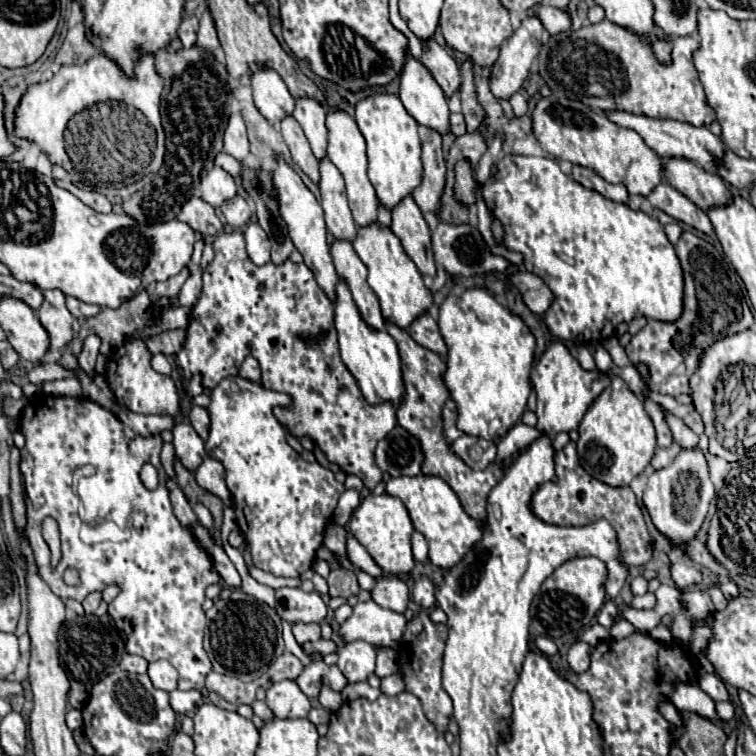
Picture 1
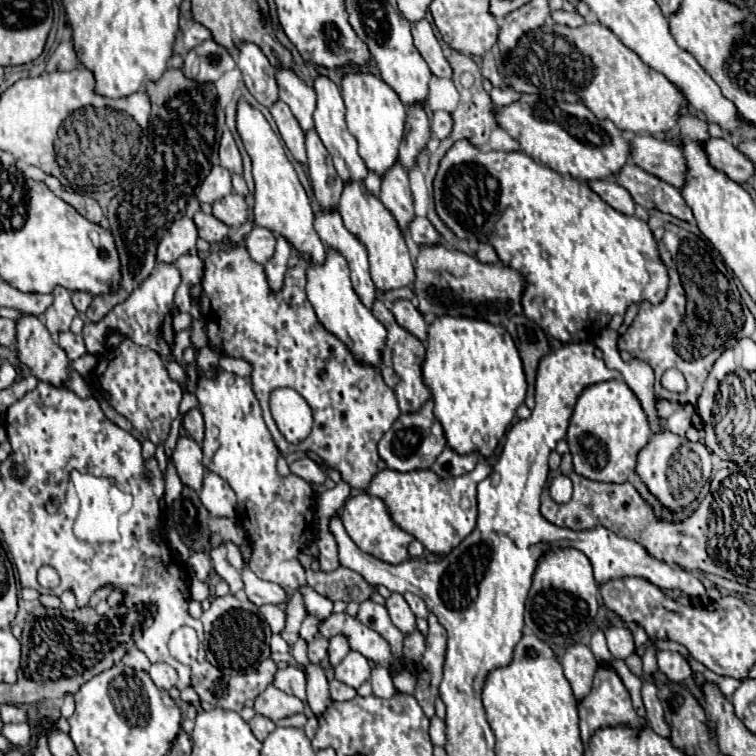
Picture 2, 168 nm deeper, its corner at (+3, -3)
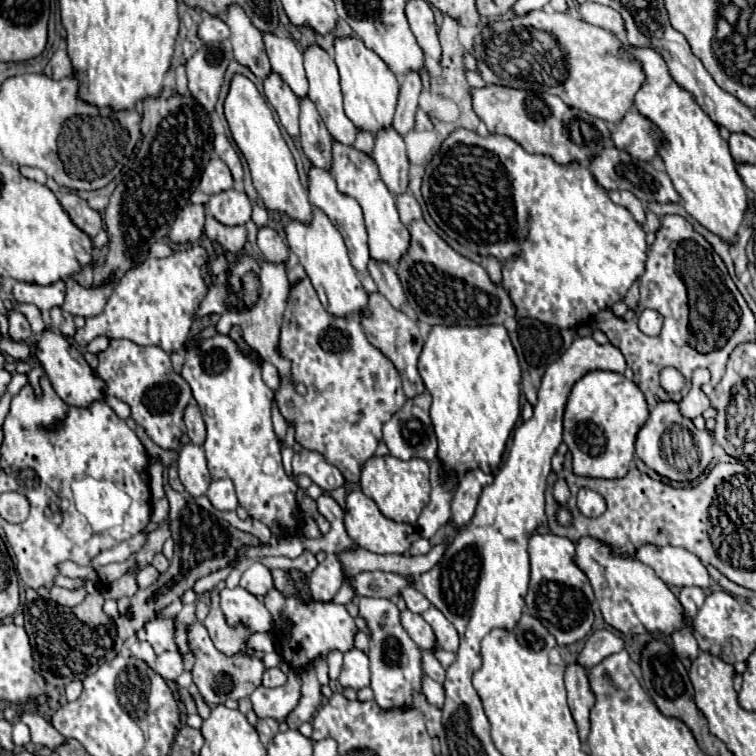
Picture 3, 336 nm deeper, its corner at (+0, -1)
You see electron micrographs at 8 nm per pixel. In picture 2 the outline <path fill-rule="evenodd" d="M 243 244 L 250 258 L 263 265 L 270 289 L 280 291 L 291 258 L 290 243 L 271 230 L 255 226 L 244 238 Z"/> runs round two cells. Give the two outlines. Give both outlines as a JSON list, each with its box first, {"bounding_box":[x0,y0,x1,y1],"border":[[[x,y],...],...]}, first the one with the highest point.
[{"bounding_box":[244,226,276,264],"border":[[[255,226],[252,231],[244,238],[244,247],[248,250],[248,255],[254,262],[258,264],[266,264],[268,259],[272,257],[276,247],[276,235],[262,228],[261,226]]]},{"bounding_box":[263,235,291,291],"border":[[[277,235],[275,252],[268,262],[263,264],[272,291],[280,291],[283,286],[284,277],[289,267],[289,258],[291,258],[290,243],[286,241],[286,238]]]}]

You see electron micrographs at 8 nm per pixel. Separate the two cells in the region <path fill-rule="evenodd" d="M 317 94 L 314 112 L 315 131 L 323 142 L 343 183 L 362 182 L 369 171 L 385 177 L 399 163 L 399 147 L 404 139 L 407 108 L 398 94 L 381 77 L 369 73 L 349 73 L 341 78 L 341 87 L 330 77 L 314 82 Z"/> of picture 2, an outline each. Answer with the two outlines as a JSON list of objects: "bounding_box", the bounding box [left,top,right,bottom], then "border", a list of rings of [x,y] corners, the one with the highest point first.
[{"bounding_box":[341,73,407,177],"border":[[[349,73],[341,78],[341,96],[346,106],[348,130],[356,137],[360,158],[369,171],[385,177],[399,163],[399,147],[404,139],[407,108],[398,94],[381,77],[369,73]]]},{"bounding_box":[313,76,369,183],"border":[[[321,76],[314,82],[313,89],[317,94],[316,110],[314,112],[315,131],[323,142],[339,177],[343,183],[362,182],[368,177],[369,170],[360,158],[356,137],[348,130],[346,122],[346,106],[343,105],[341,89],[330,79]]]}]

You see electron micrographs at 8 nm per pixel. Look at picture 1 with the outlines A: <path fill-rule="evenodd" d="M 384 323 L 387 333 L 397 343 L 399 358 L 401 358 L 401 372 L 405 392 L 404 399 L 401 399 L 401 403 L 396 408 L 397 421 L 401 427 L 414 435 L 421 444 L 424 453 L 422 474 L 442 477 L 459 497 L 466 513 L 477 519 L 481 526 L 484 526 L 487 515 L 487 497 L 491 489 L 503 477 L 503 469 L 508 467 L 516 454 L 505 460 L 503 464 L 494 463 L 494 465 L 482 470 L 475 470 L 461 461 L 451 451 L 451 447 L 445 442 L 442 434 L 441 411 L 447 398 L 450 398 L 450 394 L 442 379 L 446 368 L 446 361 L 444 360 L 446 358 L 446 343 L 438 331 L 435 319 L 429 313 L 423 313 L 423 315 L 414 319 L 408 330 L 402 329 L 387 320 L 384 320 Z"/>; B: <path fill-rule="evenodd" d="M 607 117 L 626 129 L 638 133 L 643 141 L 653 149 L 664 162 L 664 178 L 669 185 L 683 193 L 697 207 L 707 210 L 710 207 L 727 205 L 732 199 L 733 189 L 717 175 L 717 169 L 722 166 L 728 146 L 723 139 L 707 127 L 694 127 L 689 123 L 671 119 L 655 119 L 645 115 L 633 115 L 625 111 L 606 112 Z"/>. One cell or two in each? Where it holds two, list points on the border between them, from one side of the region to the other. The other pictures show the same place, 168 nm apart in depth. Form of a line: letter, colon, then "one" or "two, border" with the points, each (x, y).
A: two, border (408, 330), (407, 332), (417, 342), (443, 358)
B: two, border (663, 161), (670, 156), (683, 156), (706, 170), (715, 173)

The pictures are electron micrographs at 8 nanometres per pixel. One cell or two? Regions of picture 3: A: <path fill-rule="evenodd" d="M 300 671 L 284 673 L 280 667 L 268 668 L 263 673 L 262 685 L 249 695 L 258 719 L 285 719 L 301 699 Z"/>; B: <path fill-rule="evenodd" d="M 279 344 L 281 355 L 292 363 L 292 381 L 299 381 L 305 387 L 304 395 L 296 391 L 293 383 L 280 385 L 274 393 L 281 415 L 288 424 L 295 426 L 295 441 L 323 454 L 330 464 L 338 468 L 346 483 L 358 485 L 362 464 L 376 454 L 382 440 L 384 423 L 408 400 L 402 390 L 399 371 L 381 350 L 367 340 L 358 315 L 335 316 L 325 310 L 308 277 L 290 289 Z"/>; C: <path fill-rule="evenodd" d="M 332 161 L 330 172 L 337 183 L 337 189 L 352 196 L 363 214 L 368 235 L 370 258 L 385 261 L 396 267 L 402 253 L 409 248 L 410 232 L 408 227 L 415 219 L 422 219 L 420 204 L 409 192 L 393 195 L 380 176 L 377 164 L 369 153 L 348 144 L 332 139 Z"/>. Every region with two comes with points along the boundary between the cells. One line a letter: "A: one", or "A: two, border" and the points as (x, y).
A: two, border (287, 674), (287, 680), (281, 685), (275, 687), (261, 685)
B: one
C: two, border (395, 195), (394, 204), (397, 214), (407, 227)

